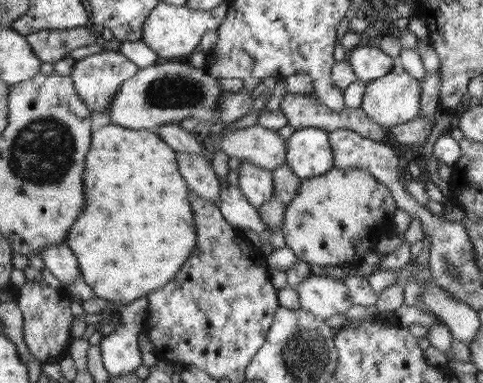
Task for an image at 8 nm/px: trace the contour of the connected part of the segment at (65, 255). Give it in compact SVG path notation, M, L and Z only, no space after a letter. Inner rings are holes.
M65 242L59 245L49 245L49 248L39 256L43 259L46 268L63 285L84 279L75 253Z

